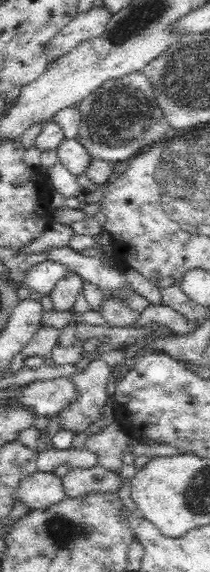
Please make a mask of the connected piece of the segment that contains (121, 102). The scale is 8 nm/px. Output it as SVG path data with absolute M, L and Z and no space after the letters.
M132 72L117 80L104 82L95 92L80 102L82 114L81 126L76 139L87 150L93 159L105 160L110 164L126 161L130 156L137 156L151 144L157 144L165 136L170 125L156 101L153 85L142 72Z

